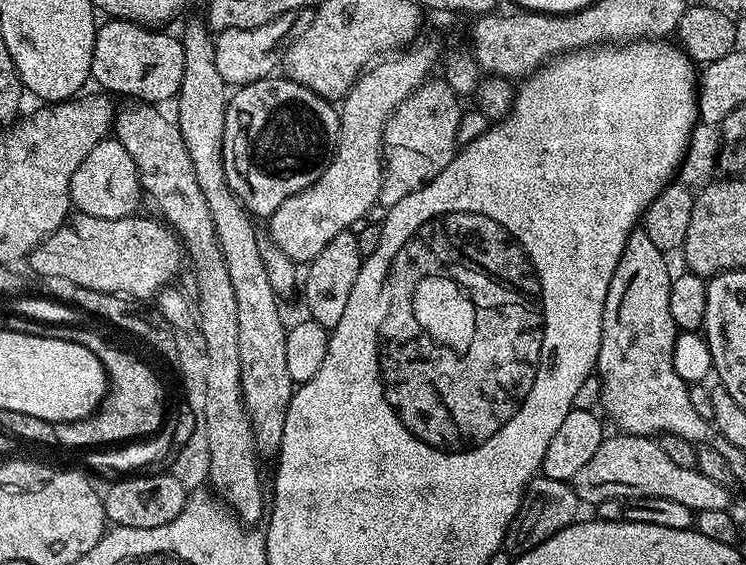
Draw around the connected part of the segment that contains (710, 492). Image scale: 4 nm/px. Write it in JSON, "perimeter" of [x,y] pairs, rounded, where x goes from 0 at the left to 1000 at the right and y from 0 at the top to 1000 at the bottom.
{"perimeter":[[[840,768],[824,770],[816,770],[811,775],[807,789],[802,789],[796,811],[791,811],[791,818],[786,818],[786,825],[780,825],[780,832],[775,832],[775,839],[764,851],[767,862],[772,865],[772,880],[784,894],[798,896],[812,888],[818,881],[875,878],[877,881],[898,881],[903,888],[914,888],[914,896],[924,899],[929,910],[944,903],[971,903],[977,897],[975,867],[957,844],[938,835],[937,827],[921,828],[920,825],[906,823],[894,807],[893,796],[885,793],[878,777]]]}

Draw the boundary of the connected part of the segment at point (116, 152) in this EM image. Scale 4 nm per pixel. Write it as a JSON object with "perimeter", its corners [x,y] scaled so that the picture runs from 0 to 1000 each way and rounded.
{"perimeter":[[[146,244],[131,251],[131,258],[126,258],[126,265],[121,265],[121,273],[115,273],[110,294],[105,294],[105,301],[99,301],[91,343],[103,377],[143,389],[176,382],[186,370],[182,366],[188,361],[188,347],[190,349],[188,303],[182,297],[180,280],[169,269],[169,258],[164,258],[154,244]]]}

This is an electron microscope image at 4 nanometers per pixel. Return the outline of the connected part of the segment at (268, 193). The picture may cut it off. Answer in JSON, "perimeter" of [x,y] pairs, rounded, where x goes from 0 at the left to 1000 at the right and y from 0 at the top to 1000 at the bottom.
{"perimeter":[[[361,138],[358,142],[320,150],[320,154],[310,165],[306,179],[306,193],[300,204],[300,294],[306,301],[306,327],[311,342],[322,352],[323,361],[343,386],[347,386],[347,382],[350,382],[350,386],[365,382],[367,372],[373,372],[373,365],[378,365],[378,358],[383,358],[383,350],[389,350],[394,343],[410,336],[410,329],[416,329],[432,315],[437,294],[442,294],[442,287],[448,280],[448,265],[450,264],[453,237],[456,235],[456,200],[448,189],[446,179],[433,177],[430,170],[421,166],[421,159],[416,159],[410,152],[405,152],[393,142],[385,138],[377,138],[377,142],[370,140],[371,138]]]}

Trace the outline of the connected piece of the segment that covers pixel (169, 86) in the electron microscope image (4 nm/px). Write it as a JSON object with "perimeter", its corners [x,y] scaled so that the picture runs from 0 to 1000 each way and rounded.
{"perimeter":[[[141,34],[130,48],[126,67],[122,140],[130,142],[141,165],[157,172],[177,170],[172,173],[205,188],[213,186],[213,177],[229,179],[244,152],[247,80],[220,55],[225,53],[205,53],[190,42],[178,42],[176,35]]]}

